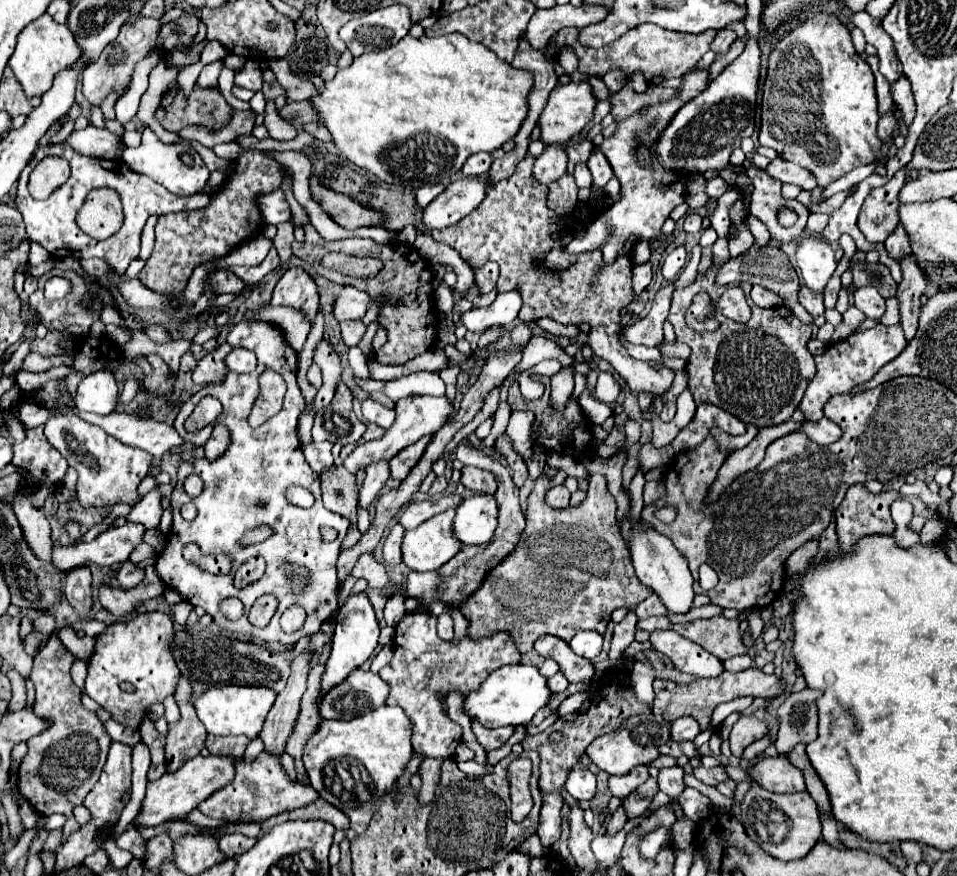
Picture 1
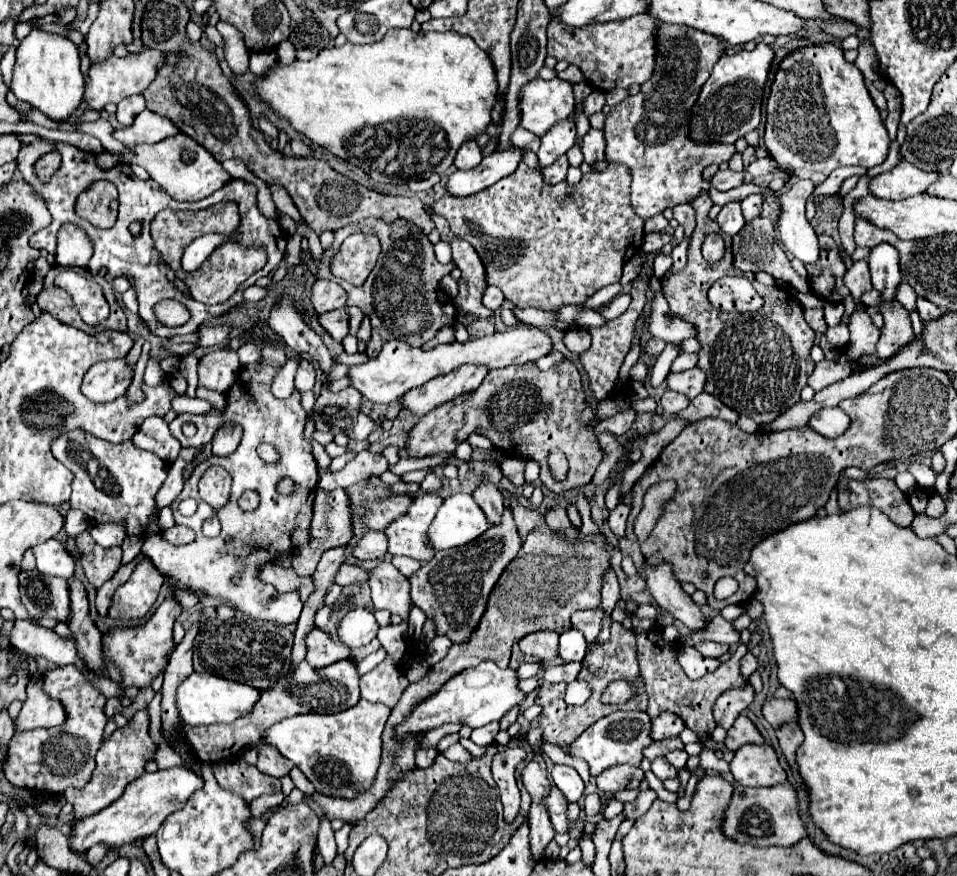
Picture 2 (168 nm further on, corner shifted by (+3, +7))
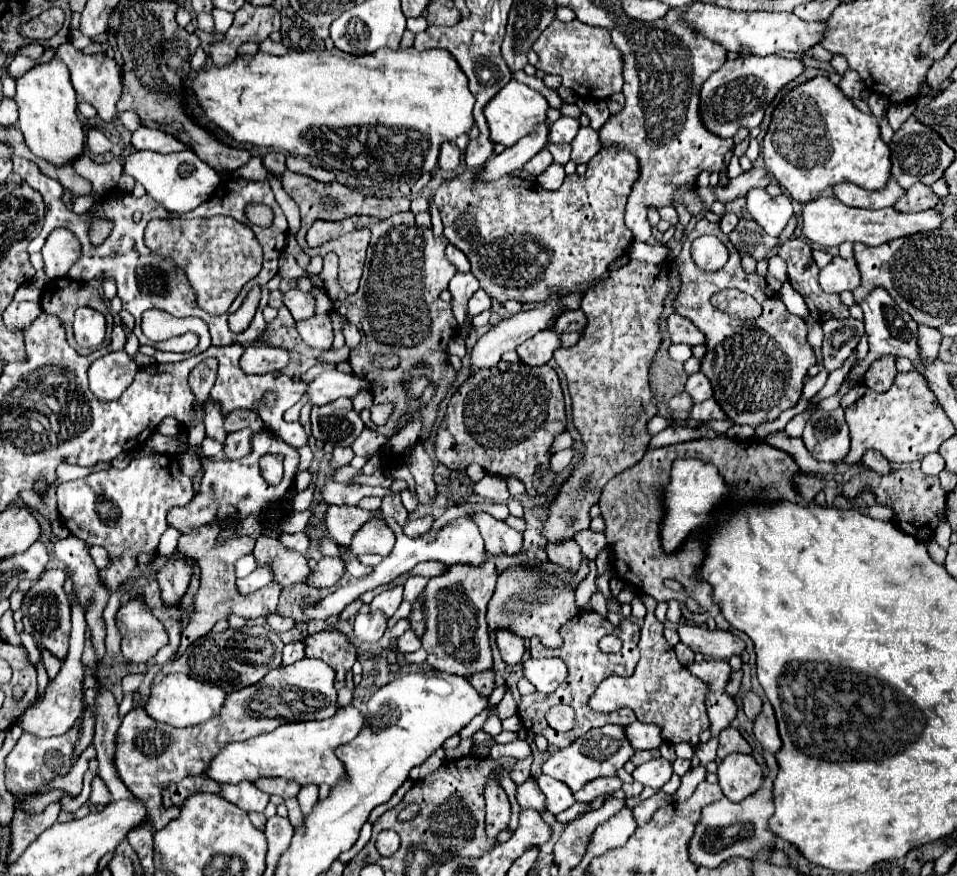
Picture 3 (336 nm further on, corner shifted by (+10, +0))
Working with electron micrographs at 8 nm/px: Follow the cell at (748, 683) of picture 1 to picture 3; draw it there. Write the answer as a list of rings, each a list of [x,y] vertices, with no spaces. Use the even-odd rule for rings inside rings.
[[[644,595],[642,601],[648,609],[648,615],[642,625],[642,637],[638,645],[642,657],[636,665],[636,671],[630,677],[604,679],[596,689],[596,693],[592,695],[590,707],[592,711],[598,713],[610,713],[620,707],[630,707],[640,723],[658,725],[662,729],[662,739],[666,743],[676,745],[686,741],[696,747],[700,743],[698,735],[710,727],[704,709],[704,697],[708,689],[698,677],[694,677],[684,665],[678,663],[672,645],[668,645],[668,641],[662,635],[662,627],[654,627],[660,625],[654,617],[656,601],[648,595]]]

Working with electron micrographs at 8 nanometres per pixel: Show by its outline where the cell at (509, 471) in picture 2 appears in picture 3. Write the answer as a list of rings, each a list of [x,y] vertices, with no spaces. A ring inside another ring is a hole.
[[[488,473],[474,485],[474,493],[484,499],[490,499],[494,503],[506,503],[510,497],[510,493],[506,489],[506,479],[488,475]]]

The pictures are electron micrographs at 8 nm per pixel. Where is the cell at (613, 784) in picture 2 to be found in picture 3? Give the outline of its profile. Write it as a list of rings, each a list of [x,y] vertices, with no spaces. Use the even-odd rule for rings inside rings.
[[[600,777],[600,779],[594,779],[594,781],[586,783],[580,791],[576,791],[574,799],[578,803],[590,803],[590,799],[596,799],[598,795],[614,793],[620,787],[622,787],[622,781],[618,777]]]

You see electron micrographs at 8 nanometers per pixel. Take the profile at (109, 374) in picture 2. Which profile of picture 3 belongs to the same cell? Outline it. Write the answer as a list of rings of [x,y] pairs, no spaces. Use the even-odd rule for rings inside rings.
[[[114,351],[96,359],[90,369],[90,389],[100,399],[118,399],[134,381],[138,365],[126,351]]]

